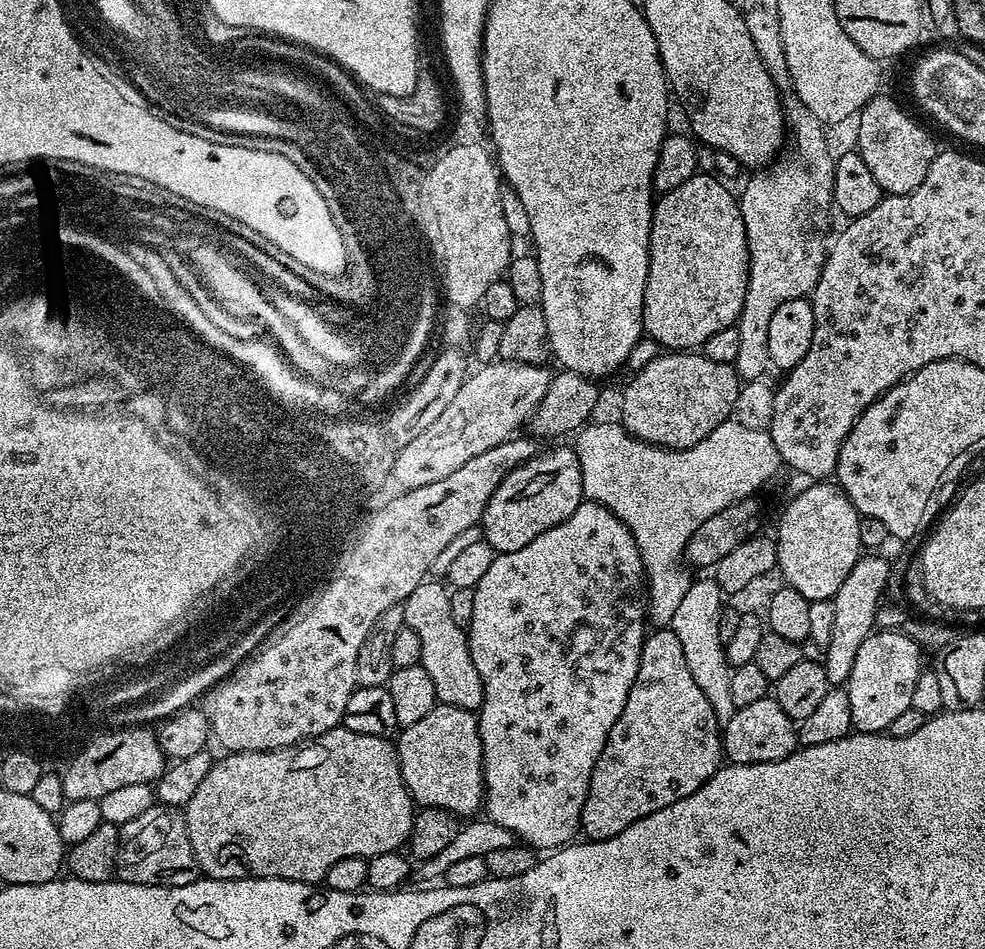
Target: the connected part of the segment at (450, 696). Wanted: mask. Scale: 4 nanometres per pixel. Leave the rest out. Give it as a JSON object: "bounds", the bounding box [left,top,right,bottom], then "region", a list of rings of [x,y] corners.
{"bounds":[404,579,484,712],"region":[[[424,579],[418,586],[414,586],[414,590],[410,590],[404,600],[404,623],[410,630],[414,630],[414,634],[418,634],[422,642],[420,665],[434,681],[437,701],[464,708],[467,712],[476,712],[484,697],[484,687],[482,678],[478,678],[478,670],[474,670],[474,658],[470,658],[468,633],[458,626],[458,622],[454,622],[450,611],[451,597],[452,592],[439,579]]]}

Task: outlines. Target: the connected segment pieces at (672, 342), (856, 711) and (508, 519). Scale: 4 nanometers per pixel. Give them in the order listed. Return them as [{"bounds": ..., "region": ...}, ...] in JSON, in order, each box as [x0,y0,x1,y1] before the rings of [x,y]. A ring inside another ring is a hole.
[{"bounds":[644,174,748,350],"region":[[[697,174],[689,180],[682,182],[674,190],[663,193],[655,201],[650,213],[652,225],[649,223],[646,228],[648,234],[648,277],[646,278],[646,290],[644,291],[644,330],[651,339],[656,341],[657,345],[663,346],[668,350],[699,349],[706,342],[706,338],[710,338],[710,334],[718,334],[718,330],[726,330],[733,327],[736,319],[740,316],[742,302],[746,298],[748,243],[746,242],[746,226],[742,222],[742,214],[740,213],[740,202],[737,193],[735,191],[732,193],[724,185],[727,183],[723,179],[717,178],[715,175],[712,176]]]},{"bounds":[846,630,922,733],"region":[[[876,630],[866,638],[866,642],[862,642],[862,646],[858,646],[858,655],[854,657],[854,668],[850,670],[846,685],[852,726],[857,732],[883,733],[898,714],[912,706],[914,682],[918,682],[918,674],[922,670],[922,648],[911,635],[903,634],[900,630]]]},{"bounds":[480,447,584,554],"region":[[[575,447],[537,451],[525,464],[511,468],[490,494],[486,510],[480,515],[483,540],[496,554],[522,550],[538,534],[546,534],[546,530],[570,518],[584,499],[582,466]]]}]

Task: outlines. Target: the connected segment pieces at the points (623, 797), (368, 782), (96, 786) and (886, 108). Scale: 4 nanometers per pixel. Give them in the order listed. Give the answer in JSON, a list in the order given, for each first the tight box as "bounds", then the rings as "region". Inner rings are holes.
[{"bounds":[580,630,722,840],"region":[[[671,630],[653,631],[642,646],[638,674],[634,686],[630,686],[626,706],[622,706],[622,714],[618,714],[618,722],[614,722],[614,730],[610,730],[610,738],[606,738],[606,746],[602,746],[602,754],[594,766],[580,815],[583,835],[586,834],[588,840],[605,840],[626,830],[626,826],[638,822],[638,818],[646,818],[646,814],[654,814],[654,810],[662,810],[662,806],[694,794],[721,764],[722,726],[710,710],[706,696],[698,690],[690,666],[686,666],[682,642],[678,642]]]},{"bounds":[183,727,414,886],"region":[[[346,727],[331,728],[326,734],[314,736],[291,748],[275,748],[269,752],[228,752],[212,765],[210,774],[202,778],[194,798],[183,809],[184,821],[190,834],[190,846],[194,846],[196,867],[210,880],[293,880],[313,886],[323,881],[326,870],[341,858],[377,856],[403,849],[412,835],[414,801],[402,778],[395,743],[391,739],[374,734],[358,734]]]},{"bounds":[62,727,166,802],"region":[[[151,727],[117,728],[104,730],[84,749],[77,751],[70,768],[62,772],[64,798],[70,800],[94,800],[99,802],[110,790],[118,790],[131,784],[152,784],[164,773],[166,757],[160,748],[157,733]]]},{"bounds":[854,95,938,196],"region":[[[884,95],[873,96],[855,117],[854,148],[874,176],[874,182],[878,182],[881,193],[889,196],[910,194],[922,186],[922,178],[926,178],[926,170],[930,170],[930,162],[934,162],[938,145],[935,138],[910,113],[900,109],[898,101]]]}]

